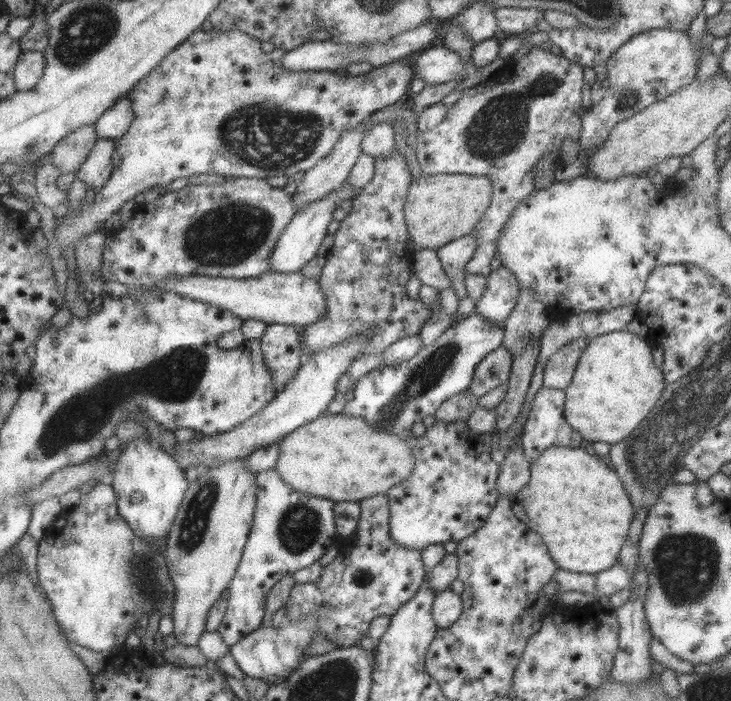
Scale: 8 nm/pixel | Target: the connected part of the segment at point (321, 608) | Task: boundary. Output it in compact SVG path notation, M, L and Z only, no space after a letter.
M384 494L367 496L359 503L359 520L351 539L351 550L336 554L326 566L322 566L319 578L314 582L295 583L290 590L285 606L284 621L299 621L309 615L317 617L317 633L325 636L339 647L358 645L361 638L368 636L369 622L377 616L391 616L409 598L413 598L419 590L427 571L421 561L419 549L407 548L395 545L389 537L389 509L388 500Z

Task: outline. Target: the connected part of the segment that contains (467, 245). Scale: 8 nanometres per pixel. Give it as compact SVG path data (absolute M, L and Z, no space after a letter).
M471 233L435 249L435 253L441 261L441 267L443 267L445 275L449 277L451 287L459 299L467 295L463 276L465 265L473 256L473 252L475 252L475 237Z

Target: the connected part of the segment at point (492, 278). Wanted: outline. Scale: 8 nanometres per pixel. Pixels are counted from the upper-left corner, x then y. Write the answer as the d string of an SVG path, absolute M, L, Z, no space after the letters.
M500 266L486 275L486 286L473 312L479 313L490 324L502 324L511 314L518 299L519 283L511 271Z

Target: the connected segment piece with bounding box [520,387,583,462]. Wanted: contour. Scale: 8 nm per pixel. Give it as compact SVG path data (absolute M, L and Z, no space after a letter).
M543 387L533 396L531 408L529 408L529 413L521 430L520 445L527 461L535 461L539 456L539 452L545 450L545 448L549 448L551 444L569 448L581 446L583 438L581 438L581 435L573 430L563 418L564 397L564 390L554 390L553 388Z

